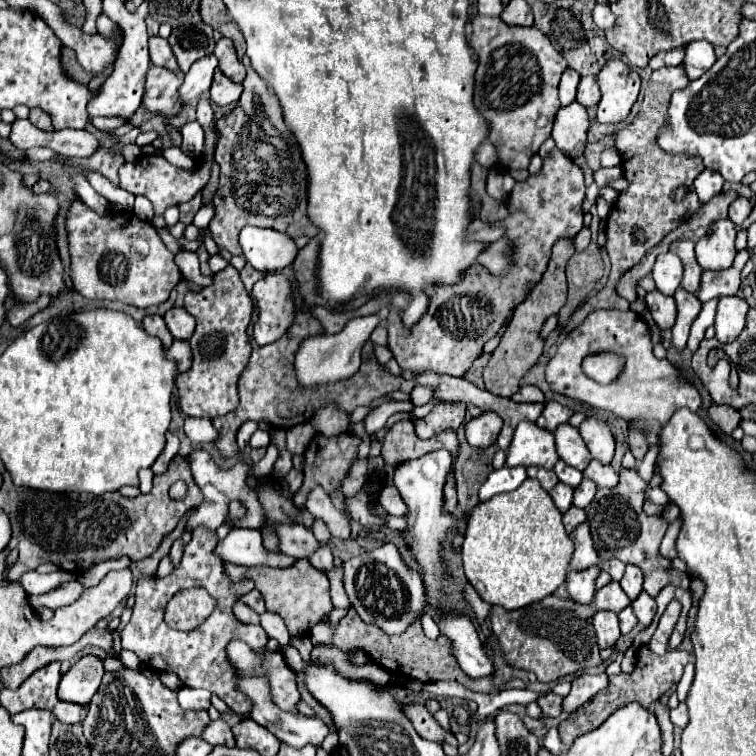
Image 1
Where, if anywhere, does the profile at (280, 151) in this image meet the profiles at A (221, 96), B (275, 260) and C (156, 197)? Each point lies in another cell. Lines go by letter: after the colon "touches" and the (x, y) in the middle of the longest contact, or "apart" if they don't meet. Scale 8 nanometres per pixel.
A: touches (241, 93)
B: touches (260, 226)
C: touches (217, 140)

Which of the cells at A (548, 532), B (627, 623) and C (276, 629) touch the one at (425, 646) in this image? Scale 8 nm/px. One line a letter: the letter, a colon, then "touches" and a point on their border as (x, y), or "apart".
A: apart
B: apart
C: apart

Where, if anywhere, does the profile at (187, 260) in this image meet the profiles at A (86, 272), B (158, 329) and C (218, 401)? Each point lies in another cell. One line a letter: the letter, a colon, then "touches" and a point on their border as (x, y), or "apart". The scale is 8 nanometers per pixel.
A: touches (178, 266)
B: apart
C: touches (209, 283)

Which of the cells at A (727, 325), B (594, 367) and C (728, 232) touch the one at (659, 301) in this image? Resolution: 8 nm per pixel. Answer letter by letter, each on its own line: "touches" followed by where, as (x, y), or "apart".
A: apart
B: apart
C: apart

